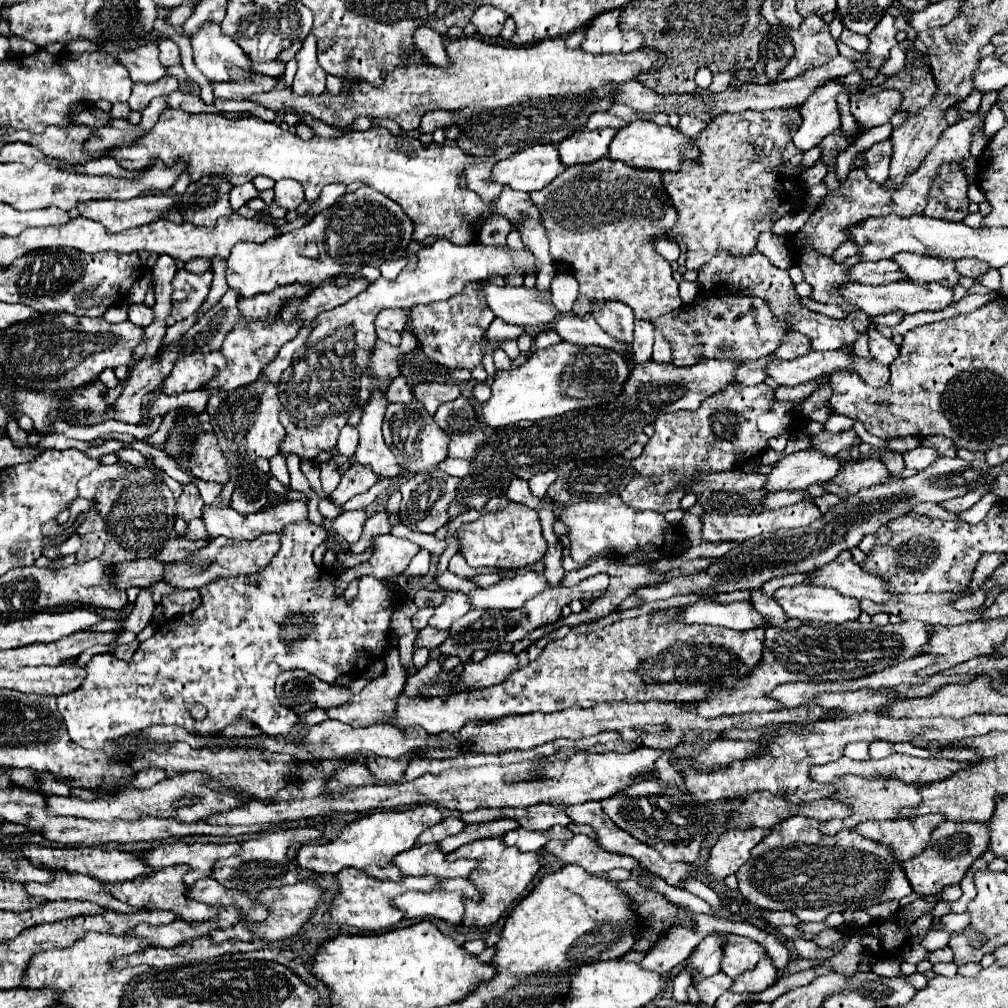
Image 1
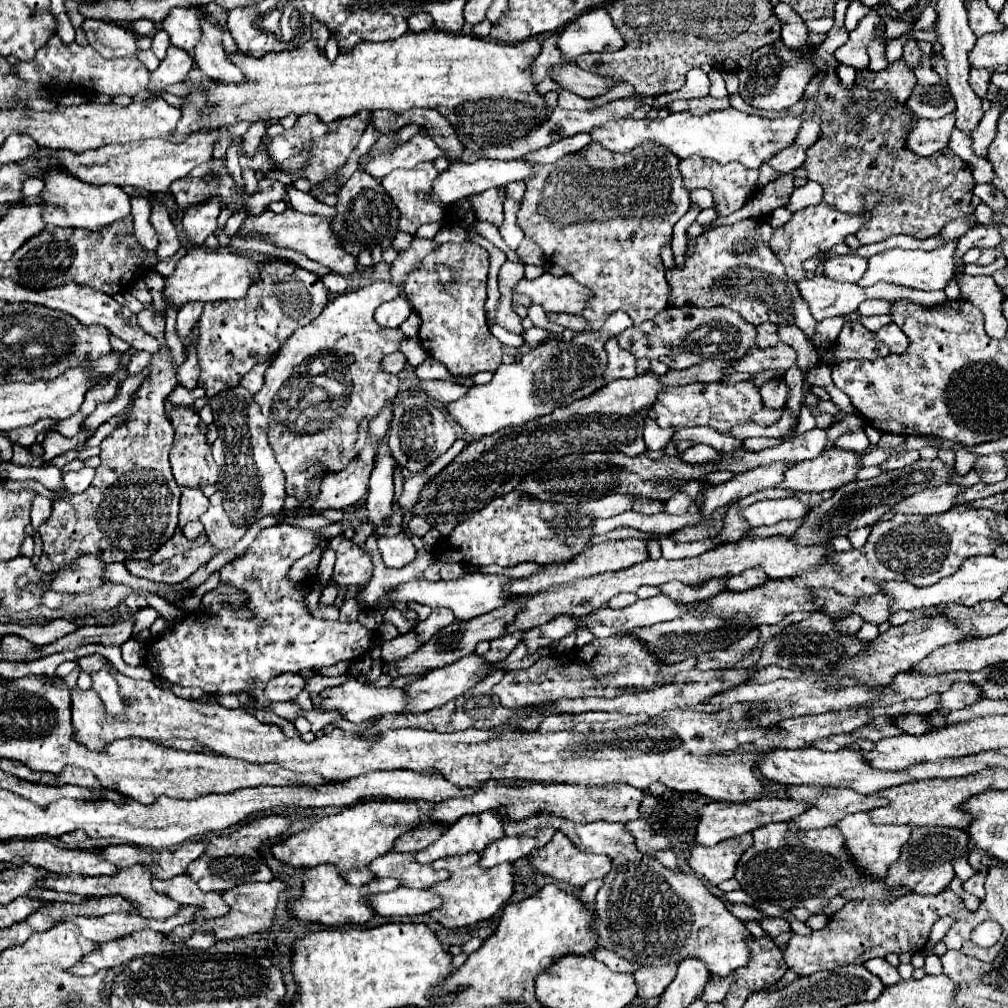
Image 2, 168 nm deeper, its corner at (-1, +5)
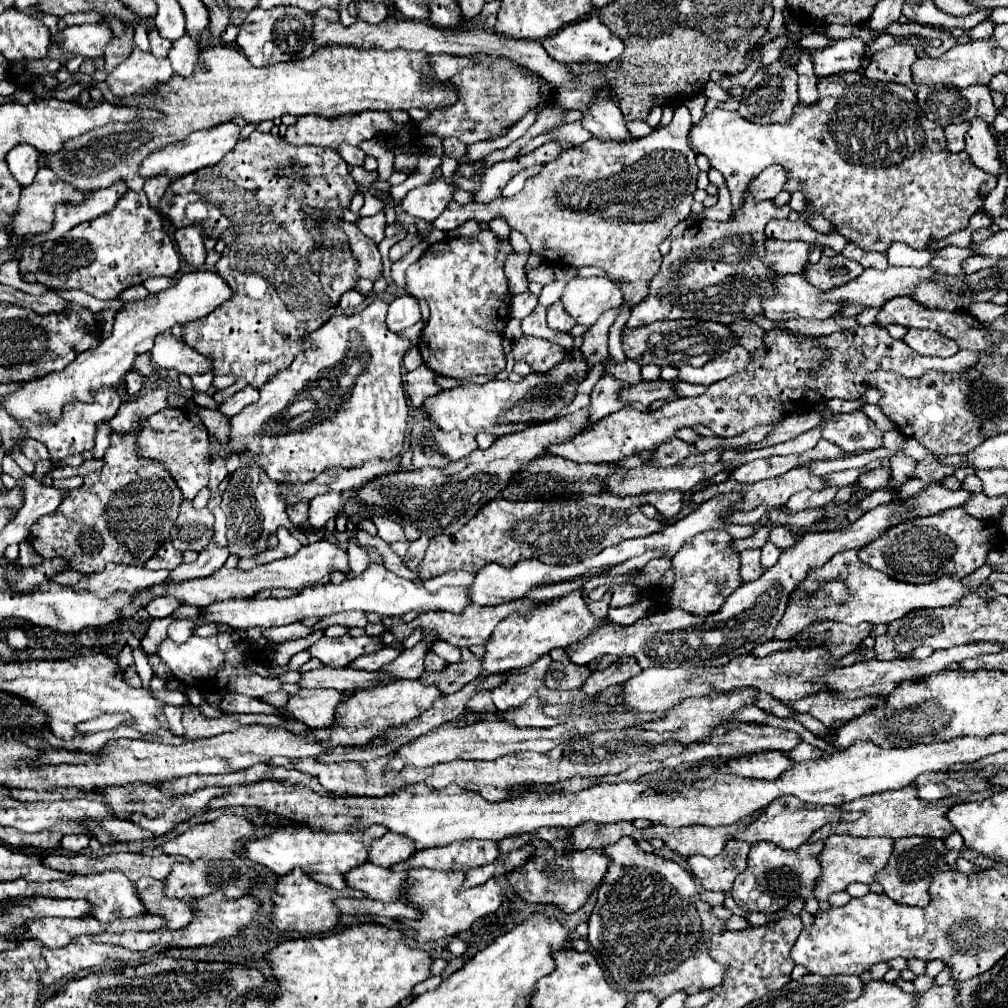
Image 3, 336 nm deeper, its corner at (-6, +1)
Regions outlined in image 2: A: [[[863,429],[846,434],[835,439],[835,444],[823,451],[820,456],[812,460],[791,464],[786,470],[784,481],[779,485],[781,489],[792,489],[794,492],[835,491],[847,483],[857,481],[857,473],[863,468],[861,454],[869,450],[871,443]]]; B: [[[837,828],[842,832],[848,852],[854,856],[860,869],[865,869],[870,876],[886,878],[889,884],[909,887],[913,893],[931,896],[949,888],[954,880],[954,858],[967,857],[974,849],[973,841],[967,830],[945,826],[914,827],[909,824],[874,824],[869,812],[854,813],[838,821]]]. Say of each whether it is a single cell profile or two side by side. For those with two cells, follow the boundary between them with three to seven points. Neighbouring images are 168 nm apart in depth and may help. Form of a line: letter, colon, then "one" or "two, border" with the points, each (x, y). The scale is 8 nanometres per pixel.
A: two, border (834, 446), (847, 450), (860, 454)
B: two, border (914, 827), (899, 856), (886, 871), (885, 877)

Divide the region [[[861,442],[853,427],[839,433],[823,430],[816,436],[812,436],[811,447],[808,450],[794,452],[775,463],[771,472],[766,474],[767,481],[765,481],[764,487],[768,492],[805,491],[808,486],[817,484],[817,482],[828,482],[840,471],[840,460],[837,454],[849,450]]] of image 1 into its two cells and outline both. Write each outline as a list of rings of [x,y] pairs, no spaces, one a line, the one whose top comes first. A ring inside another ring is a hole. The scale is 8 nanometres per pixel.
[[[853,427],[839,433],[823,430],[816,436],[812,436],[811,448],[821,452],[823,456],[836,456],[839,452],[849,450],[861,442]]]
[[[808,448],[785,456],[766,474],[768,492],[805,491],[817,482],[828,482],[840,471],[838,456],[823,456],[818,450]]]

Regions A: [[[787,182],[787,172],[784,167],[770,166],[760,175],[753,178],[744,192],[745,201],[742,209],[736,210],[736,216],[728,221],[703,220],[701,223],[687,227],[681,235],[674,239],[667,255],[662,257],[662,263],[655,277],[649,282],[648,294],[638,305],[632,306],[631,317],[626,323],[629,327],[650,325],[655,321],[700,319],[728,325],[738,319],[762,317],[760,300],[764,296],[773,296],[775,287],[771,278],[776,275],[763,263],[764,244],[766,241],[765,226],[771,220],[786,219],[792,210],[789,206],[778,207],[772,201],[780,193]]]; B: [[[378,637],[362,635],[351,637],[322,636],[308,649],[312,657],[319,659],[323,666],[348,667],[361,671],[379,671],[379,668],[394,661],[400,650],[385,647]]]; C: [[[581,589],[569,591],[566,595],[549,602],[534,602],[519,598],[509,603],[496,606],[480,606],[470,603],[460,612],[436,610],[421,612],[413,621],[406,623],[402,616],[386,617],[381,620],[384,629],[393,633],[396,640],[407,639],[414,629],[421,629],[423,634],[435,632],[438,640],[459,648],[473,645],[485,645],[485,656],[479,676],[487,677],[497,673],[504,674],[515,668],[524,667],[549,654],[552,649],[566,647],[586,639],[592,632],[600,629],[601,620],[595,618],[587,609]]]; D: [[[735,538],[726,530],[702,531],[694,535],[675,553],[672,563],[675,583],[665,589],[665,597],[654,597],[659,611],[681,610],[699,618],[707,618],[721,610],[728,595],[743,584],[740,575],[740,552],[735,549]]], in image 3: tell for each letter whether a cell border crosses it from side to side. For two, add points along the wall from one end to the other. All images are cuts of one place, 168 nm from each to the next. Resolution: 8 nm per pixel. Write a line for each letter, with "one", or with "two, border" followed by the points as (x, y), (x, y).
A: two, border (747, 196), (755, 202), (766, 199), (771, 200)
B: two, border (384, 646), (370, 653), (357, 656), (350, 665)
C: two, border (538, 604), (529, 610), (516, 611), (503, 618), (490, 632), (486, 645)
D: one

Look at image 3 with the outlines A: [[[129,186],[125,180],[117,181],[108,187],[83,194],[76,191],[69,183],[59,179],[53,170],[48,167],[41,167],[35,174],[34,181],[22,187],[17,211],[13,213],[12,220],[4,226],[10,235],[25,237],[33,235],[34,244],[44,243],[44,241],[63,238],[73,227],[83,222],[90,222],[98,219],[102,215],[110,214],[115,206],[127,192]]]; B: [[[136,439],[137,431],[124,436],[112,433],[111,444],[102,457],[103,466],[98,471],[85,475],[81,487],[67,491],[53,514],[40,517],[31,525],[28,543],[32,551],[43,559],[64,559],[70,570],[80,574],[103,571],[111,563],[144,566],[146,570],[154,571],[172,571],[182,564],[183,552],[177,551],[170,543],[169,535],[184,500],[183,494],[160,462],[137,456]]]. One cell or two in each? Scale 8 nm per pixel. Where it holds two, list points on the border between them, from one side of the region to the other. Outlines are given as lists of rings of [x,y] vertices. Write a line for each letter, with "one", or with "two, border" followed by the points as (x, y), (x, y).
A: two, border (84, 194), (78, 201), (59, 201), (53, 208), (53, 219), (50, 229), (33, 236)
B: two, border (168, 540), (155, 552), (144, 565)

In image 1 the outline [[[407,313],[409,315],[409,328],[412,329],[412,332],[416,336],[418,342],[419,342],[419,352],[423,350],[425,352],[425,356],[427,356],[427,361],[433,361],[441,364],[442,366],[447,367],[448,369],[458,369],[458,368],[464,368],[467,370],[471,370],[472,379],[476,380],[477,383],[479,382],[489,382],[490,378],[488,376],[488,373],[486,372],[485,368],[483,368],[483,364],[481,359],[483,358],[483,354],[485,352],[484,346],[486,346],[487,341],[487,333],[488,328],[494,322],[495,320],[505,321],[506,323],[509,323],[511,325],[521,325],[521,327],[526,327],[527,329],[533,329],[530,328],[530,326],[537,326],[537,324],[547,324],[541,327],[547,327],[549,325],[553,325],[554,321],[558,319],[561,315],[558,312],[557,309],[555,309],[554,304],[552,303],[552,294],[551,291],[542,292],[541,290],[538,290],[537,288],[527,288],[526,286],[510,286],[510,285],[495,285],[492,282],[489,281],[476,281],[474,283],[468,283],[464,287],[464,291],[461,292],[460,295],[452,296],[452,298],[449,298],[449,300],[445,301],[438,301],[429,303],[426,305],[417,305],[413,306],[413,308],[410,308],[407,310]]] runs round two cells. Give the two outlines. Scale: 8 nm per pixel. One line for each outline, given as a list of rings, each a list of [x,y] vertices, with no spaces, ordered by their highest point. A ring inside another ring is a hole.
[[[468,283],[460,295],[452,296],[449,300],[417,305],[407,310],[409,328],[419,342],[419,352],[425,352],[426,360],[437,362],[448,369],[471,370],[472,379],[477,383],[490,380],[481,359],[485,352],[488,328],[496,320],[493,311],[490,311],[479,294],[484,283]]]
[[[486,281],[484,285],[482,285],[482,289],[479,290],[479,294],[483,296],[483,300],[486,303],[487,307],[490,308],[490,311],[493,311],[493,315],[496,316],[496,320],[505,321],[506,323],[509,323],[511,325],[521,325],[521,327],[526,327],[527,329],[533,329],[530,328],[530,326],[537,326],[537,324],[547,324],[541,327],[547,327],[549,325],[553,325],[554,321],[558,319],[561,315],[558,312],[557,309],[555,309],[554,304],[552,303],[552,294],[551,291],[542,292],[541,290],[538,290],[537,288],[527,288],[526,286],[510,286],[510,285],[495,285],[492,282]]]

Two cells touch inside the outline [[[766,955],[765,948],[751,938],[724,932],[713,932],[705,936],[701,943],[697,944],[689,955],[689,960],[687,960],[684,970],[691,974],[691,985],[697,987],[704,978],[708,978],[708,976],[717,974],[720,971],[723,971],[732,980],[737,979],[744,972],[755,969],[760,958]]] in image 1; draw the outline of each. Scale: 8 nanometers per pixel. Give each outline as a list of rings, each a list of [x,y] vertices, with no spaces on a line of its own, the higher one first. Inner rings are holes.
[[[713,932],[705,936],[689,955],[684,970],[691,974],[691,985],[697,987],[704,978],[720,972],[723,960],[723,940],[729,934]]]
[[[729,934],[723,940],[723,960],[720,971],[723,971],[728,978],[737,979],[746,971],[756,968],[760,958],[767,955],[765,948],[745,936]]]

